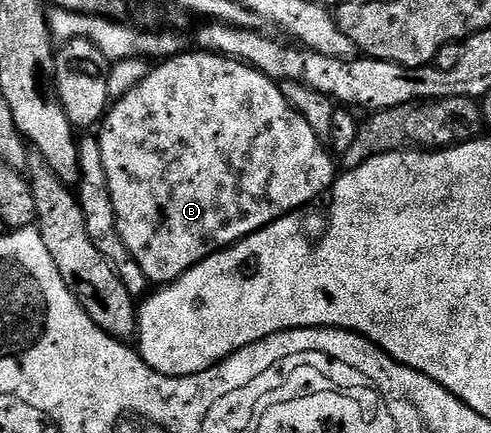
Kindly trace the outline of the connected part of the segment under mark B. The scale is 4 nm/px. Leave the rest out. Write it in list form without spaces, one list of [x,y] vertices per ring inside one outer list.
[[[201,48],[195,51],[195,54],[183,52],[174,58],[159,61],[155,65],[158,67],[155,70],[153,67],[146,73],[144,80],[140,80],[136,88],[121,95],[107,109],[96,134],[100,144],[100,156],[104,156],[104,172],[108,172],[108,188],[112,192],[112,208],[116,208],[118,231],[124,244],[128,244],[128,252],[132,252],[136,264],[144,268],[144,276],[152,284],[175,282],[177,278],[184,276],[184,272],[188,272],[196,264],[215,254],[217,250],[233,246],[234,243],[247,238],[249,234],[271,226],[276,220],[317,203],[314,201],[321,194],[323,197],[336,181],[335,159],[327,143],[318,138],[316,132],[312,132],[308,120],[304,120],[304,116],[300,116],[300,112],[296,112],[292,104],[288,104],[279,83],[266,74],[261,74],[247,62],[237,62],[234,58],[226,58],[223,54],[211,54],[209,50]]]

